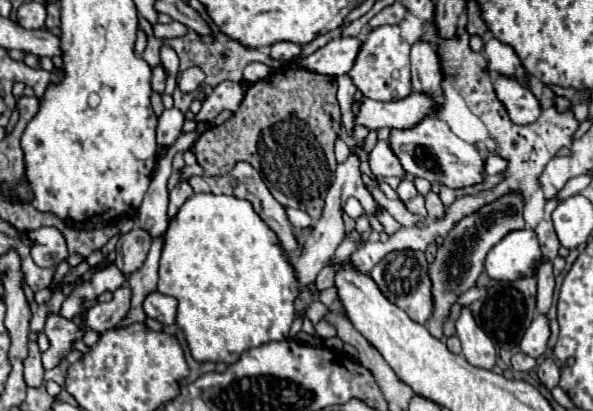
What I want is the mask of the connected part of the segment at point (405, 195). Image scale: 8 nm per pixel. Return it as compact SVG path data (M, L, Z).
M401 179L399 187L395 191L397 191L397 195L399 195L401 201L409 201L409 199L413 199L417 195L417 189L415 189L413 181L409 181L409 179Z

